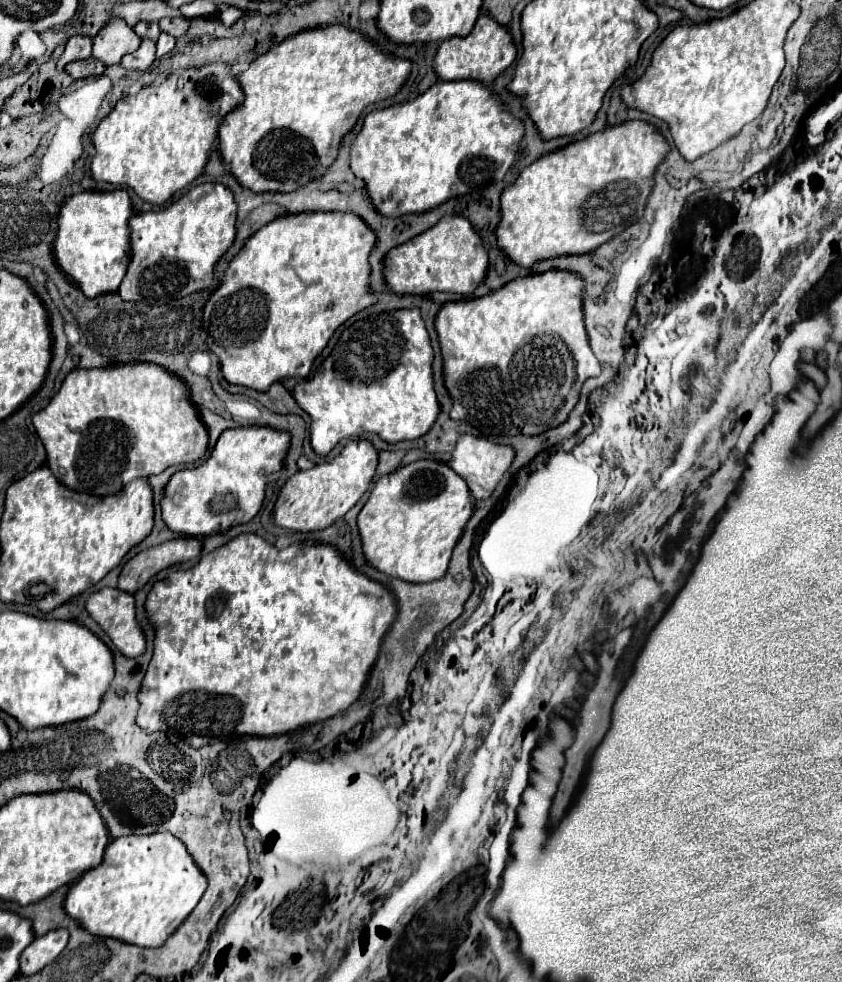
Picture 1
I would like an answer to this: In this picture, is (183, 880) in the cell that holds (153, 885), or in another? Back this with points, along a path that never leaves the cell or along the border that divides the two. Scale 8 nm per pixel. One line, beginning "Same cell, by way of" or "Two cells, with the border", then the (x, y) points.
Same cell, by way of (168, 880)

